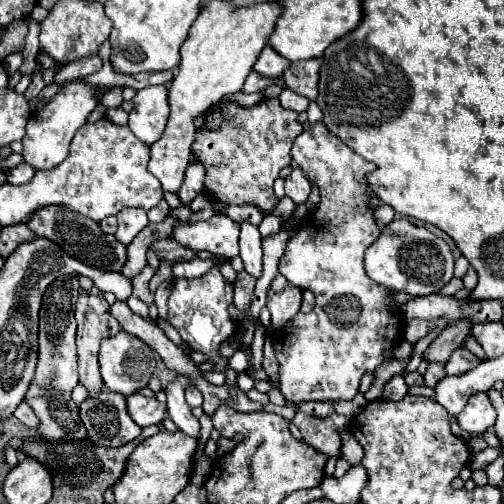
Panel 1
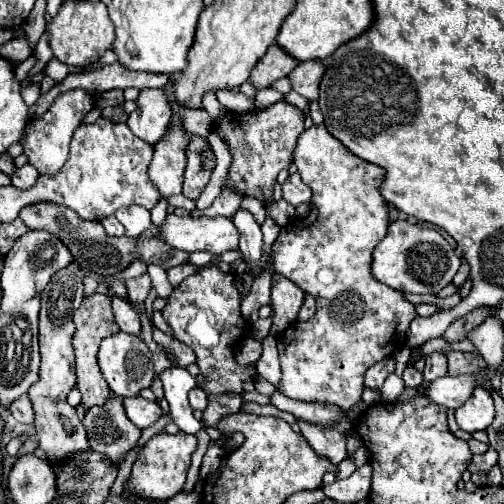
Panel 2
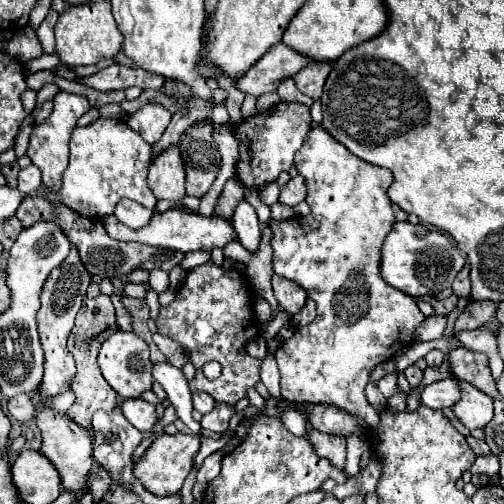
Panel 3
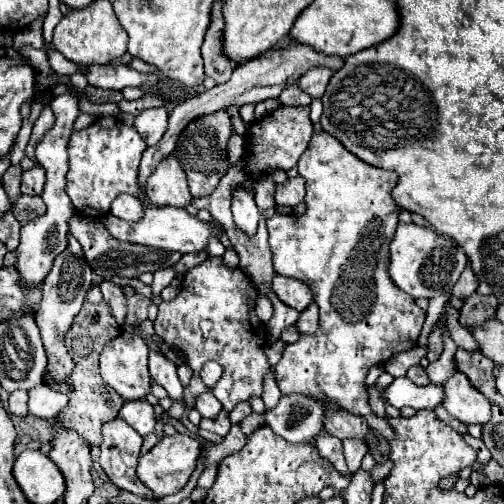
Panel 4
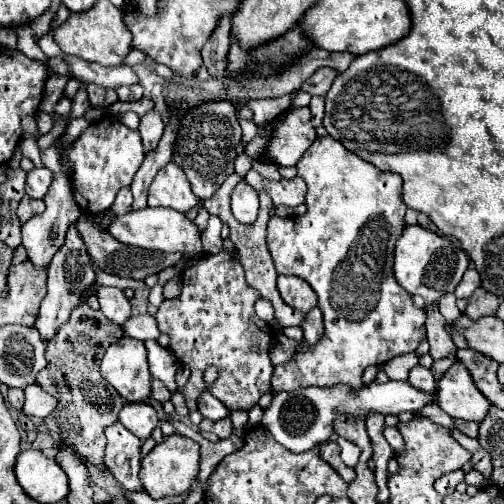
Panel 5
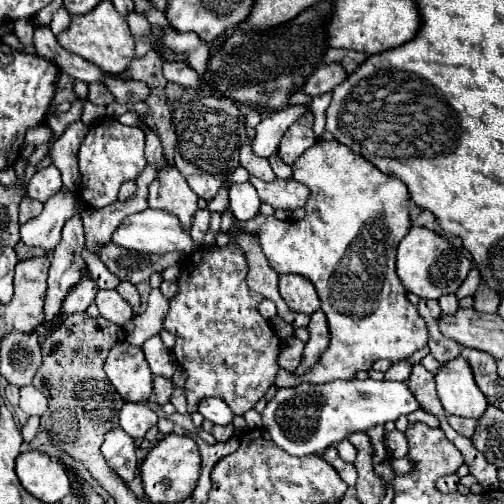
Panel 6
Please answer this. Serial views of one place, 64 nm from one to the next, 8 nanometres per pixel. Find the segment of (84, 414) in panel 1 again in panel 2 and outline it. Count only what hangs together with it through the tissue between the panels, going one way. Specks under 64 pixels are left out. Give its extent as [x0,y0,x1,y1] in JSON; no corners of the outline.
[82,396,140,464]

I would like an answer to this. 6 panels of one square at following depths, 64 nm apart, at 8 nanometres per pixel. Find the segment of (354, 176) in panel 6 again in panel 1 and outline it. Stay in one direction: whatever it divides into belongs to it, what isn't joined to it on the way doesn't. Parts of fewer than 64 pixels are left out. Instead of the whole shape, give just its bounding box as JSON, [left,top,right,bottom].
[272,122,404,402]

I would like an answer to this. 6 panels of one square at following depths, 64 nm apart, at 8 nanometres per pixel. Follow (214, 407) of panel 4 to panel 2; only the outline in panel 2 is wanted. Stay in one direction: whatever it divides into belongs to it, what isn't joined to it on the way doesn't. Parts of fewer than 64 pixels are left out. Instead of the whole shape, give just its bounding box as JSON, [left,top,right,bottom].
[188,388,208,410]

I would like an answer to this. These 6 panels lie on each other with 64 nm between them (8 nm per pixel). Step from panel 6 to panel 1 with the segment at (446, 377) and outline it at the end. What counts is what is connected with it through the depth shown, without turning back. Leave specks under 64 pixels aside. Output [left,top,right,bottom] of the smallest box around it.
[458,392,496,434]

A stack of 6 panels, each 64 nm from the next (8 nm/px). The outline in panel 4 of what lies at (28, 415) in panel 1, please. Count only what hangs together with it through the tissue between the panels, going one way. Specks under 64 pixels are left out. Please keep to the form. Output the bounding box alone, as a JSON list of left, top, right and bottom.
[8,392,30,418]

